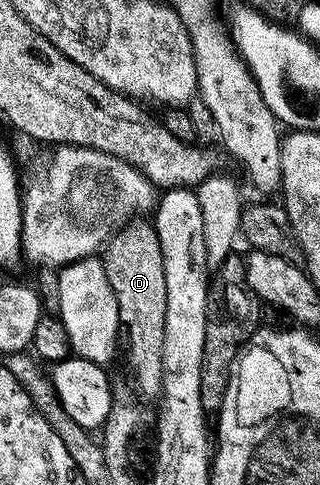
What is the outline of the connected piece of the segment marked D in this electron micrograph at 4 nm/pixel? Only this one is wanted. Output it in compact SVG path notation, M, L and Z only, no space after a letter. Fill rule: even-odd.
M137 218L124 225L102 249L106 278L110 278L110 290L118 302L118 314L122 336L128 339L128 368L136 388L146 399L155 401L162 393L162 342L166 334L166 266L162 266L162 246L151 223Z

